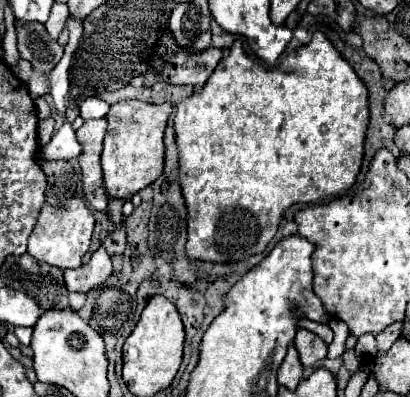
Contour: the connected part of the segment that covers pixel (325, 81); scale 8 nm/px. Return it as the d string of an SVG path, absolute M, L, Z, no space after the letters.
M320 31L314 33L314 35L312 35L312 41L310 41L308 45L304 45L304 47L300 47L300 49L296 49L296 51L292 51L292 53L288 53L288 55L284 57L284 61L282 61L278 67L274 67L274 69L268 69L268 67L264 67L264 65L252 61L252 59L244 53L242 43L240 43L240 41L234 41L234 45L232 45L230 51L228 51L228 57L224 57L224 59L220 61L220 67L216 67L216 71L212 73L212 79L208 79L208 83L206 83L198 93L194 93L194 95L188 97L186 101L182 101L182 103L178 105L178 109L176 109L176 117L174 117L174 135L176 135L176 147L178 147L178 159L180 159L180 161L178 161L178 167L180 167L180 177L178 177L178 179L180 179L180 189L182 189L182 195L184 195L184 201L186 201L186 209L188 209L188 241L186 241L186 255L188 255L188 259L210 261L210 263L236 263L236 261L242 261L242 259L258 255L258 253L262 253L262 251L268 247L268 243L270 243L272 237L276 235L276 231L278 231L278 223L280 223L280 217L284 215L284 211L286 211L288 207L292 207L292 205L296 205L296 203L318 203L318 201L326 201L326 199L336 197L338 193L350 189L350 187L354 185L356 175L358 175L360 165L362 165L366 123L368 123L368 91L366 91L364 83L358 79L358 75L354 73L354 69L352 69L342 57L340 57L340 53L338 53L338 51L332 47L332 43L324 37L324 33L320 33Z

